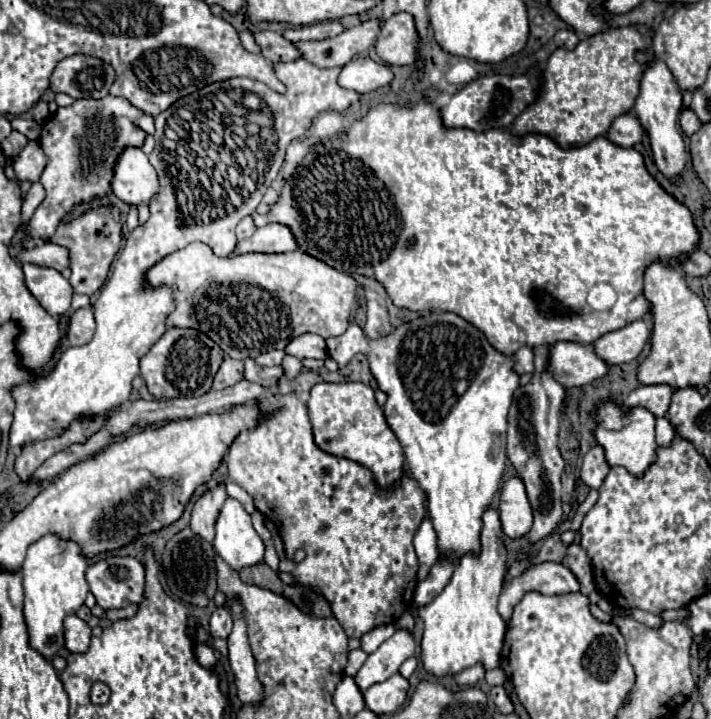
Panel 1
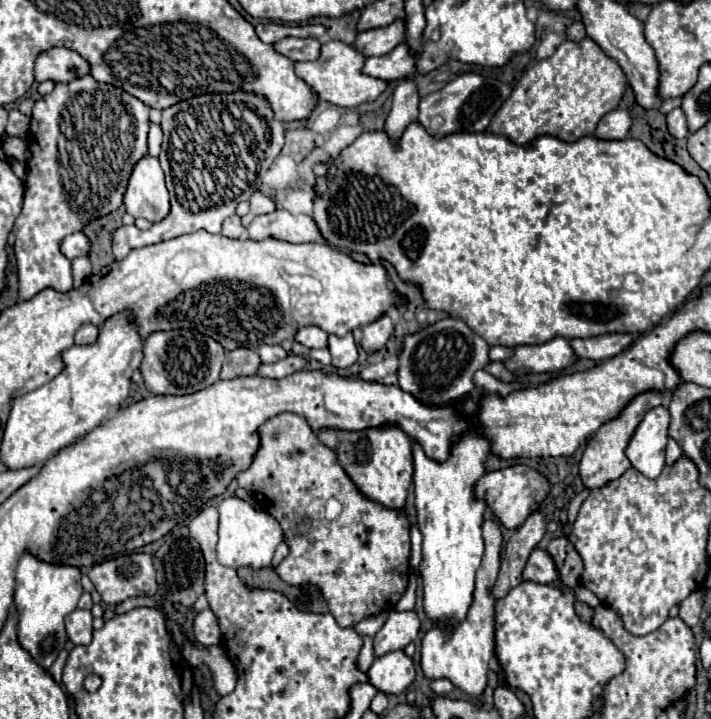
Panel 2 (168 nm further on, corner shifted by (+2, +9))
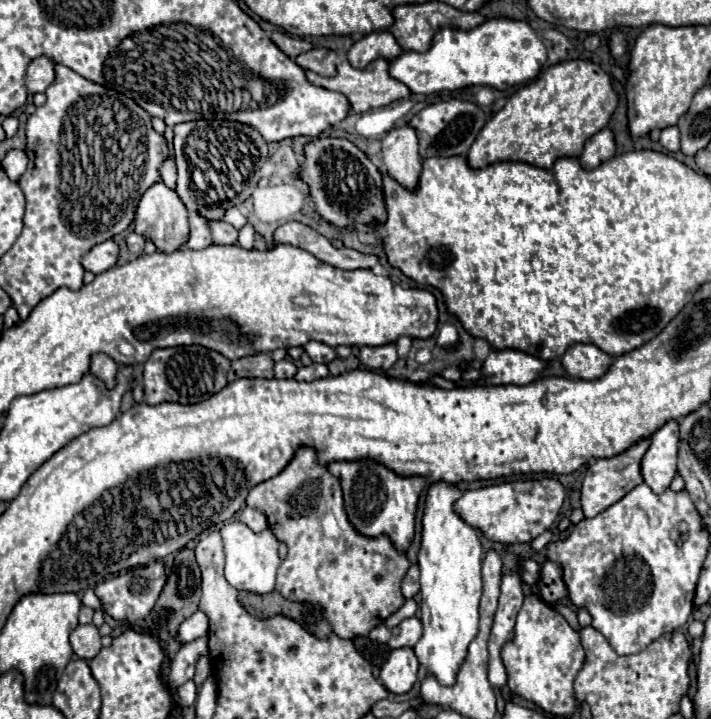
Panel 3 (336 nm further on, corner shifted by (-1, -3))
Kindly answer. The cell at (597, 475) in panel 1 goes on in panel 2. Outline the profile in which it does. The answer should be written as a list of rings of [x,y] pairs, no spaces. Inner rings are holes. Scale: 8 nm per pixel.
[[[647,390],[647,392],[641,392],[637,394],[615,418],[607,420],[593,436],[591,440],[587,442],[585,446],[585,452],[583,452],[583,458],[579,462],[579,476],[583,480],[583,484],[593,490],[593,488],[599,488],[601,484],[609,482],[609,480],[615,480],[617,476],[621,476],[621,472],[625,472],[625,468],[629,468],[629,460],[625,456],[625,440],[633,434],[633,428],[637,428],[637,424],[641,422],[641,416],[649,410],[649,408],[655,408],[655,406],[661,406],[663,404],[663,392],[657,392],[657,390]]]

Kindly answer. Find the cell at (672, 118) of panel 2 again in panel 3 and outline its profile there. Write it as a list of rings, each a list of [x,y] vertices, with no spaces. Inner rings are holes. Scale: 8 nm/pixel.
[[[676,126],[664,128],[660,134],[660,144],[668,150],[668,152],[678,152],[680,150],[680,132]]]

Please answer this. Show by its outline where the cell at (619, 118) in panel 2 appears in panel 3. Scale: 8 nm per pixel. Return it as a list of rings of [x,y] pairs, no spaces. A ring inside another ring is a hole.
[[[604,128],[598,134],[594,134],[590,140],[586,140],[584,150],[580,154],[580,164],[586,170],[592,170],[596,166],[600,166],[602,162],[610,160],[616,152],[616,144],[614,144],[614,134],[612,130]]]

